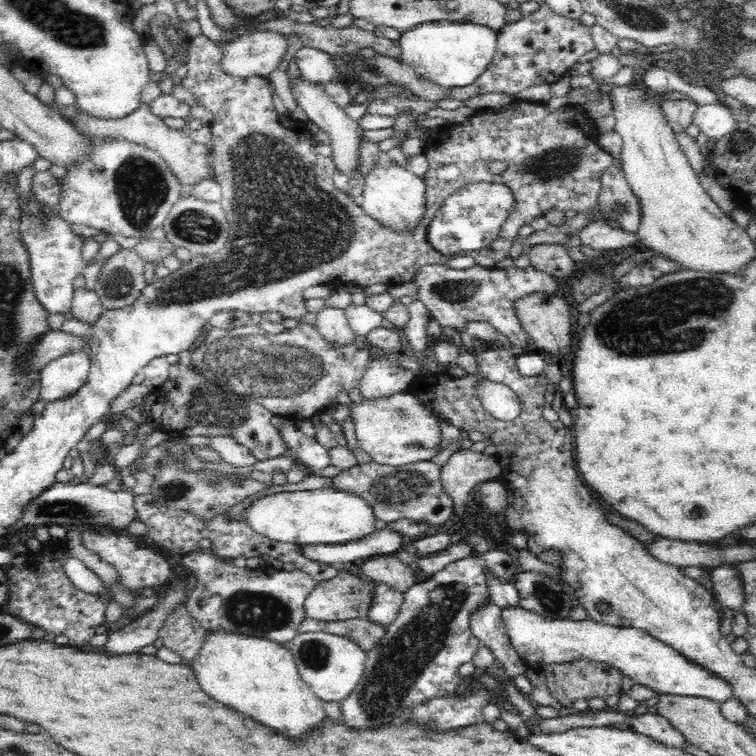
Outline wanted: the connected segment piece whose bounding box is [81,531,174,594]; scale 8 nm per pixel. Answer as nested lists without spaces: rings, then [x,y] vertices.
[[[83,532],[82,544],[97,554],[104,562],[111,564],[123,584],[132,594],[141,592],[143,588],[158,588],[172,578],[172,566],[152,548],[138,547],[138,539],[130,534],[113,534],[113,532]]]

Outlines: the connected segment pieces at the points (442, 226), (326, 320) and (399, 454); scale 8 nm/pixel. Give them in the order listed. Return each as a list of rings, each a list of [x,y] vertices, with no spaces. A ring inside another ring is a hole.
[[[479,182],[459,188],[446,198],[434,220],[428,224],[428,243],[447,255],[468,254],[486,248],[496,240],[512,206],[514,193],[502,183]]]
[[[325,305],[316,314],[315,324],[321,337],[329,344],[349,346],[356,340],[356,335],[345,318],[345,312],[339,308]]]
[[[408,390],[396,392],[388,398],[350,402],[347,407],[340,408],[339,418],[352,419],[358,447],[380,465],[402,466],[431,461],[441,451],[440,419]]]

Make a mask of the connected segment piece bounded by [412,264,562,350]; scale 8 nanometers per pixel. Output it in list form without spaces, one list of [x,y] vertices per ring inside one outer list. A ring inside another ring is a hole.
[[[445,264],[422,266],[412,280],[418,287],[415,298],[423,302],[432,319],[452,334],[456,339],[465,338],[468,322],[488,322],[500,334],[508,338],[510,343],[519,349],[524,349],[530,338],[516,315],[515,303],[520,298],[532,294],[543,293],[554,296],[562,284],[554,275],[541,271],[529,265],[527,268],[509,267],[497,269],[474,265],[466,270],[454,270]]]

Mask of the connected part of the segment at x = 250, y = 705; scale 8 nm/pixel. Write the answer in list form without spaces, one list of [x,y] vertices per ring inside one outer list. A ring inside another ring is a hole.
[[[218,629],[207,631],[204,639],[204,646],[200,647],[200,652],[191,659],[189,666],[197,678],[197,682],[202,686],[202,690],[216,702],[234,708],[236,712],[253,718],[256,722],[276,729],[276,733],[288,736],[292,734],[294,738],[304,736],[314,730],[327,716],[320,700],[312,689],[302,680],[295,658],[288,648],[283,644],[272,642],[260,635],[246,633],[236,633],[234,630]]]

